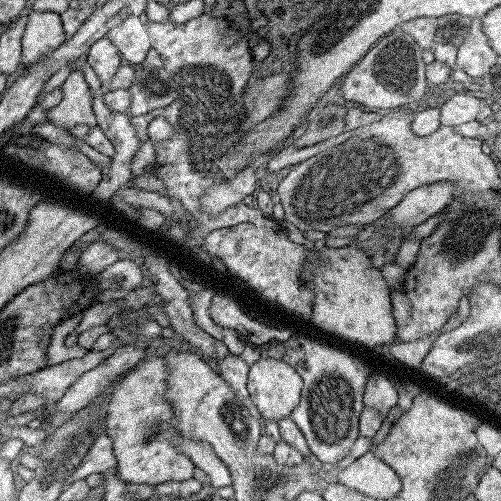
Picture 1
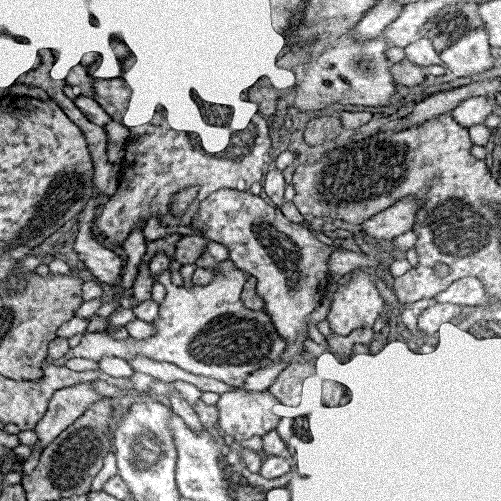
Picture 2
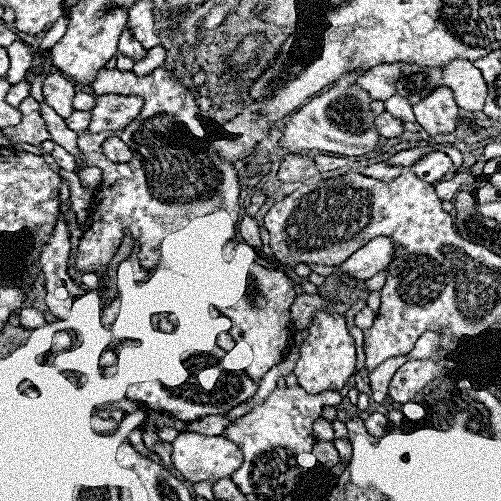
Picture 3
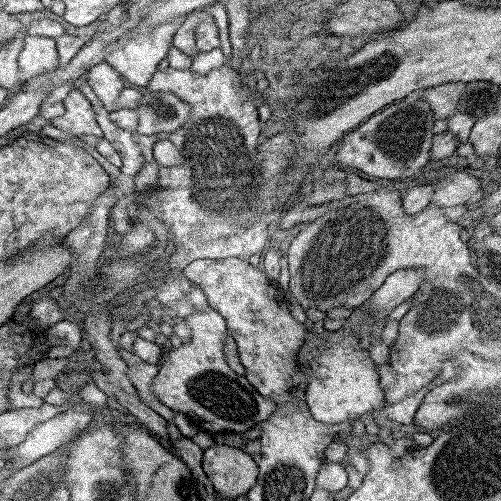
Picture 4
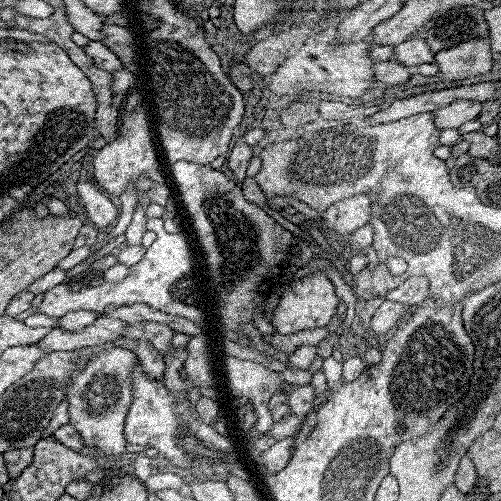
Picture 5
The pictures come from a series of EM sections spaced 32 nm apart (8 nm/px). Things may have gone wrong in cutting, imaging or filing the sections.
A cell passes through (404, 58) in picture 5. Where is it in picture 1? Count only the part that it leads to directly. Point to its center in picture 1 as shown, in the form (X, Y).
(448, 54)

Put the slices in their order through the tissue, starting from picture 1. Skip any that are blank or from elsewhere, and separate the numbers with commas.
1, 4, 3, 2, 5

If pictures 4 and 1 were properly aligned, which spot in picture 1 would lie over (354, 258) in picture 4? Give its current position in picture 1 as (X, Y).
(358, 183)

